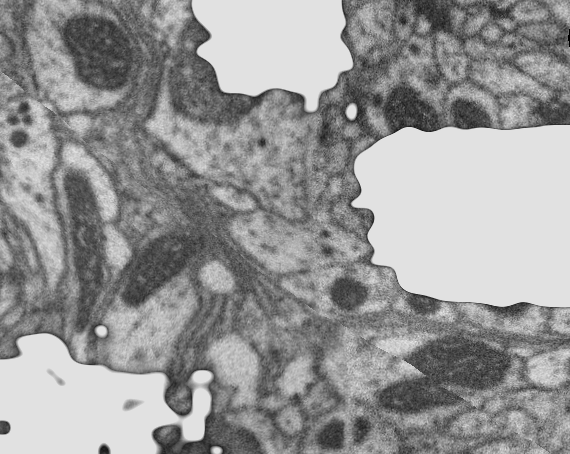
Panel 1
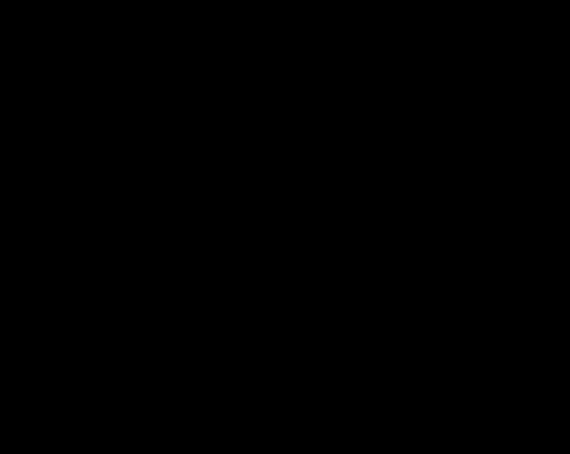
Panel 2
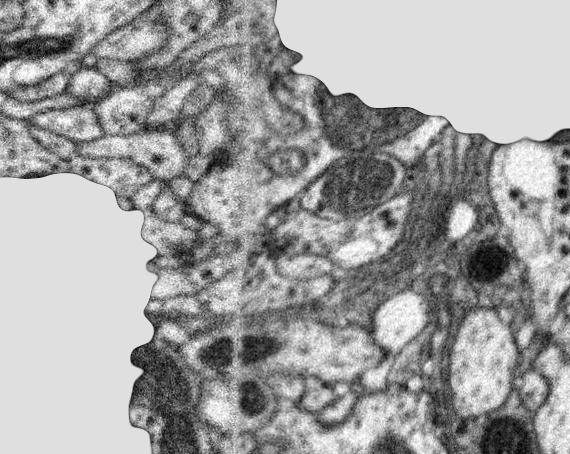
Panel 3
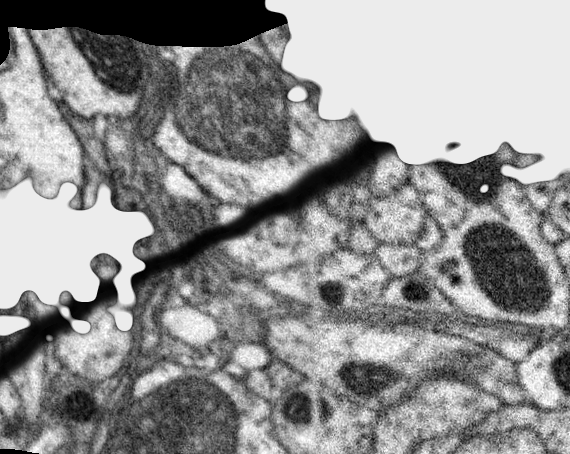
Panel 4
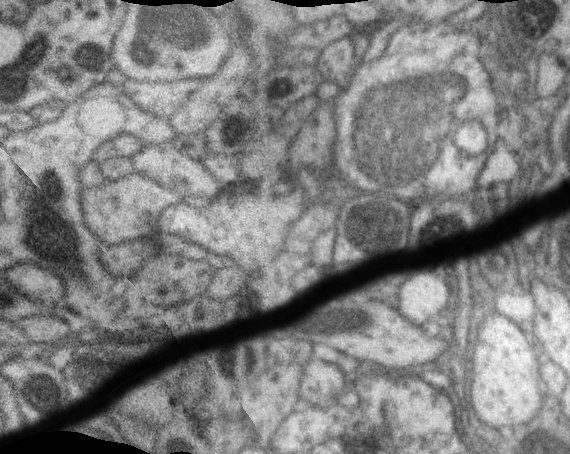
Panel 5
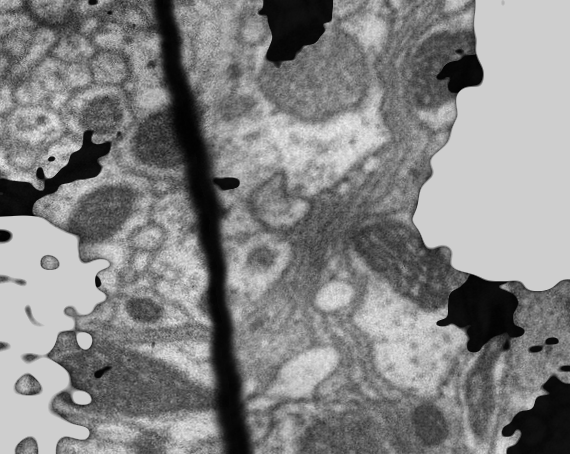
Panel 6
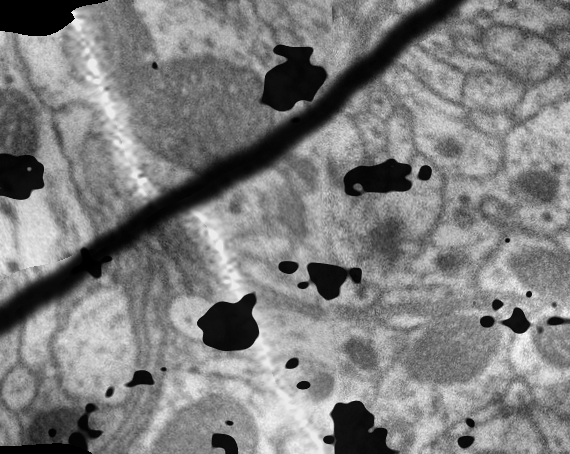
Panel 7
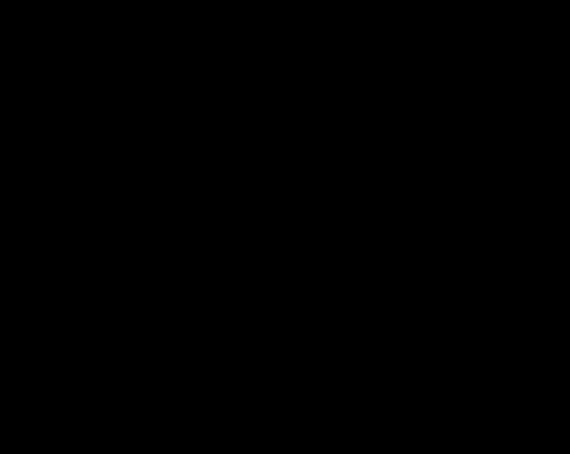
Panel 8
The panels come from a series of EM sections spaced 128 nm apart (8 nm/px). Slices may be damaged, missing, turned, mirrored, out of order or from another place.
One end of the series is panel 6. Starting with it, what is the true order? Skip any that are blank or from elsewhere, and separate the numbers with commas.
6, 1, 4, 7, 3, 5

